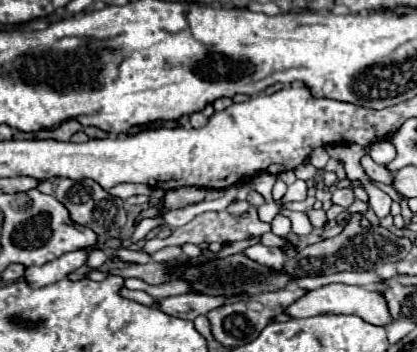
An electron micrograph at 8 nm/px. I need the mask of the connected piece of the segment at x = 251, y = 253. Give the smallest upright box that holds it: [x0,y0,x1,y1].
[245,243,283,271]

